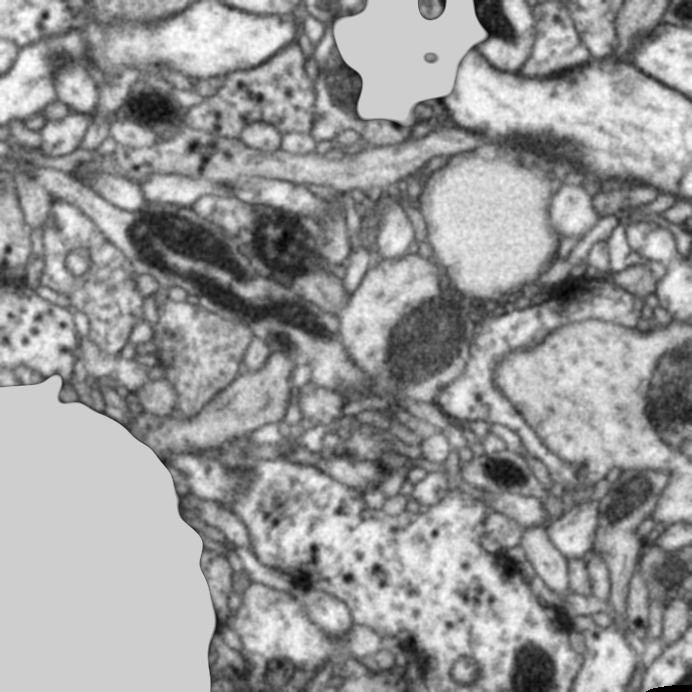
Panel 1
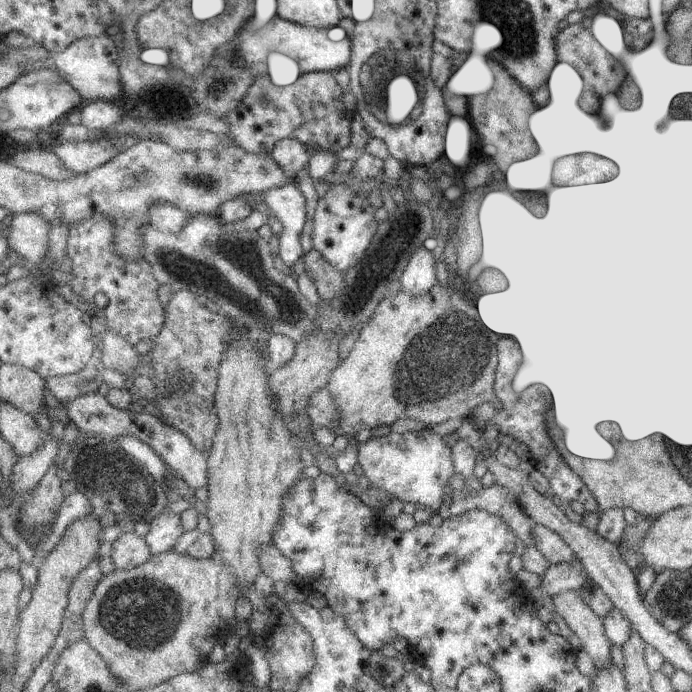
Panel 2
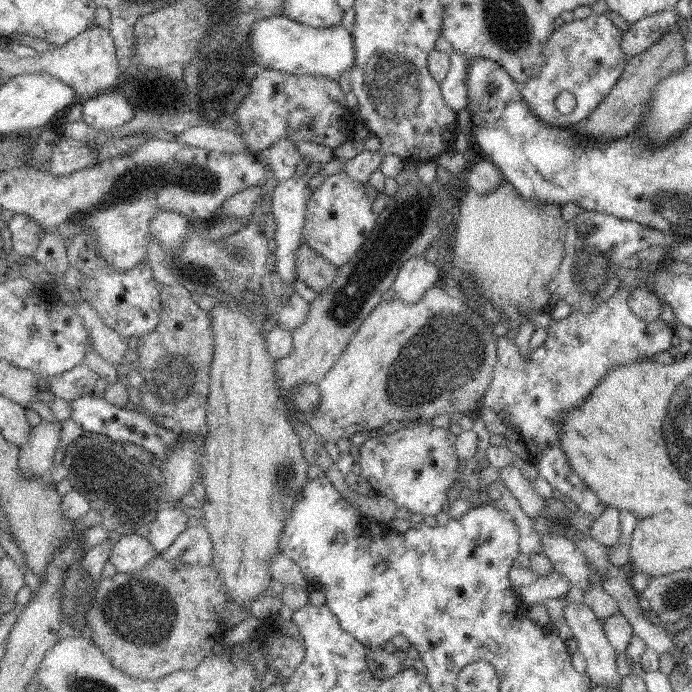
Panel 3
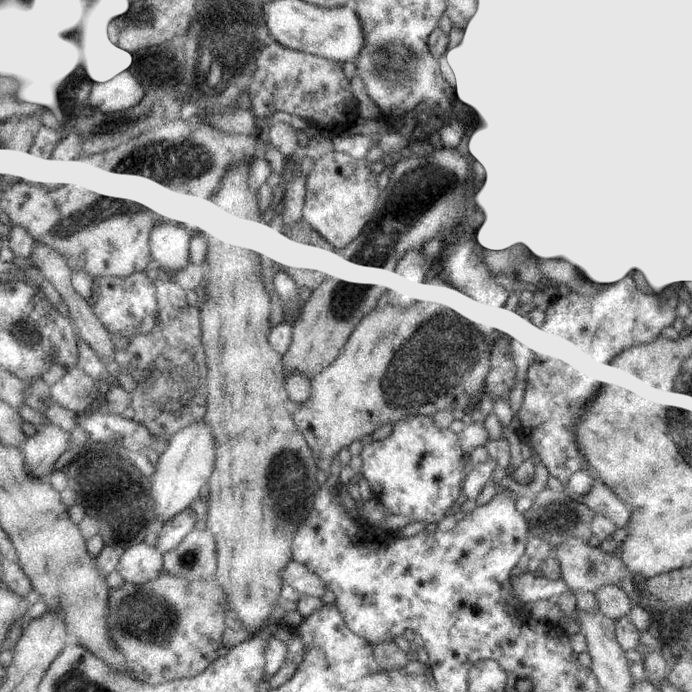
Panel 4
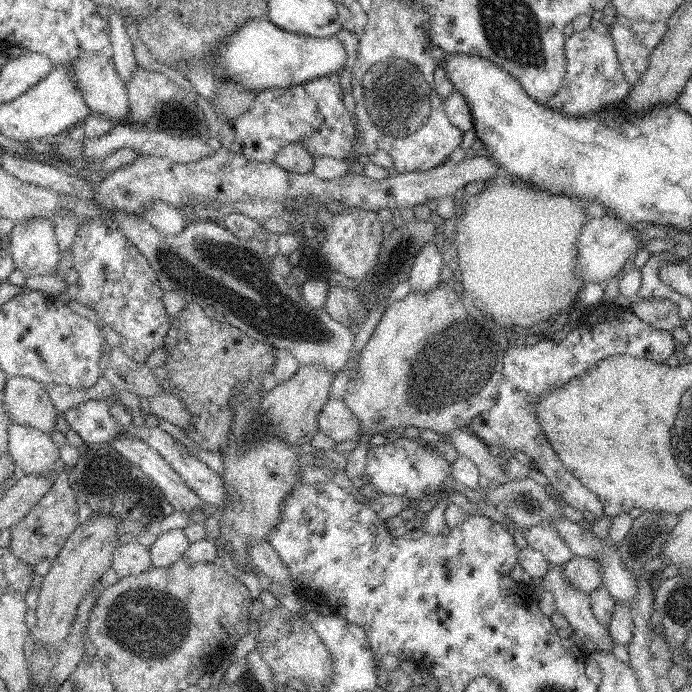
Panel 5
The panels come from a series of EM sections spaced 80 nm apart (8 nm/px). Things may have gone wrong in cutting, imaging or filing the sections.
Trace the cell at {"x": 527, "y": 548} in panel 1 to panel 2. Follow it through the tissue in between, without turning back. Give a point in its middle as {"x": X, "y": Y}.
{"x": 588, "y": 626}

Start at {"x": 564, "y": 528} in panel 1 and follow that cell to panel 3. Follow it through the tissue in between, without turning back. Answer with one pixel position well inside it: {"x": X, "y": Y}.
{"x": 552, "y": 587}

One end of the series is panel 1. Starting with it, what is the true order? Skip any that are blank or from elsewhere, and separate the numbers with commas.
1, 5, 2, 3, 4

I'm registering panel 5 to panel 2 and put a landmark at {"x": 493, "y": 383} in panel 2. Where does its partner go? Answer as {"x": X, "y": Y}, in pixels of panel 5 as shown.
{"x": 497, "y": 389}

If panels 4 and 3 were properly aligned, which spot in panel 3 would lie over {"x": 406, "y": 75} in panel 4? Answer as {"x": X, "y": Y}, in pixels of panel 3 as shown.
{"x": 405, "y": 93}

